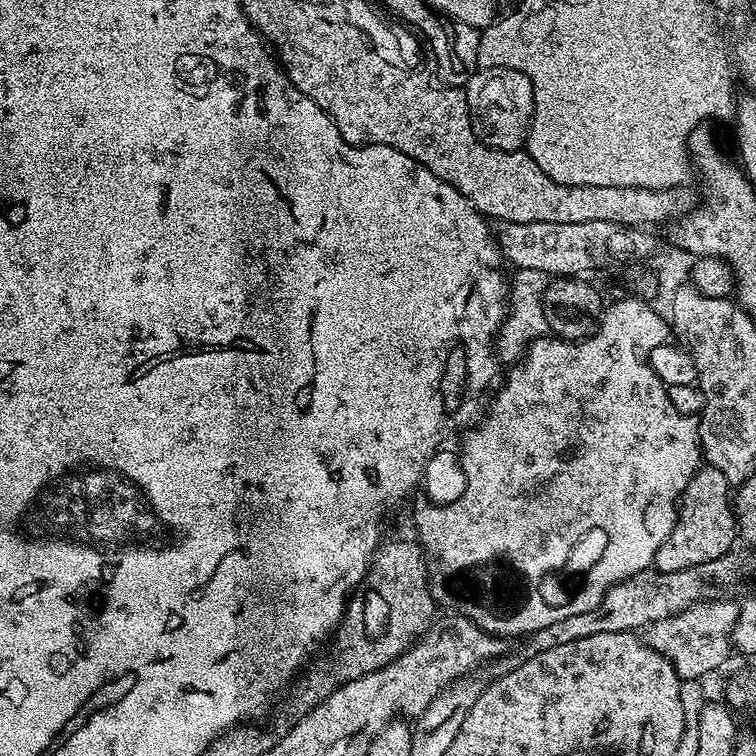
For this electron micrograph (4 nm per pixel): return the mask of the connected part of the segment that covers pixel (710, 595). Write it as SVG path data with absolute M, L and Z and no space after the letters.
M729 554L722 558L714 558L710 562L702 562L698 566L690 566L690 570L677 572L658 572L649 570L639 572L606 590L606 594L594 610L585 610L583 614L570 614L570 618L562 618L562 622L554 622L554 626L546 626L546 630L538 630L523 641L521 648L505 651L487 665L489 677L504 676L510 670L522 666L524 660L534 658L534 654L542 654L542 650L550 650L553 646L563 646L565 642L578 642L578 638L590 638L590 634L610 634L611 632L631 632L645 629L648 625L662 618L670 618L691 604L700 600L714 600L725 595L727 588L732 588L744 576L744 564Z

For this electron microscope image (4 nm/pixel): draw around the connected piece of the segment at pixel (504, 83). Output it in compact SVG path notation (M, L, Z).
M508 67L480 68L468 79L467 106L475 132L484 144L507 152L521 151L532 131L534 102L533 84L526 74Z

